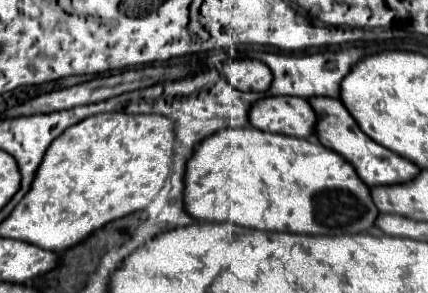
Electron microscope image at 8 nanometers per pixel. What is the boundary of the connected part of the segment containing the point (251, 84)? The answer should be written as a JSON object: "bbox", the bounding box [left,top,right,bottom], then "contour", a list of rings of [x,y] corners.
{"bbox":[223,58,273,92],"contour":[[[249,58],[227,60],[223,64],[223,74],[237,90],[243,90],[243,92],[249,92],[249,90],[265,92],[273,80],[271,70],[263,62],[249,60]]]}

